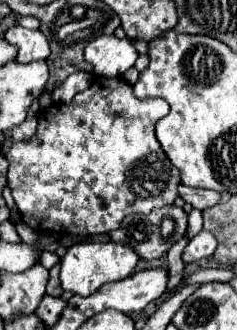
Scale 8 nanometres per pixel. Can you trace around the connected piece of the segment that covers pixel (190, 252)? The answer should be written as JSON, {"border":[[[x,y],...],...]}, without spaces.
{"border":[[[201,230],[197,236],[191,238],[191,242],[187,244],[185,252],[183,252],[183,262],[185,264],[191,264],[191,262],[199,262],[203,258],[209,258],[213,256],[217,248],[217,242],[215,242],[215,236],[207,230]]]}

